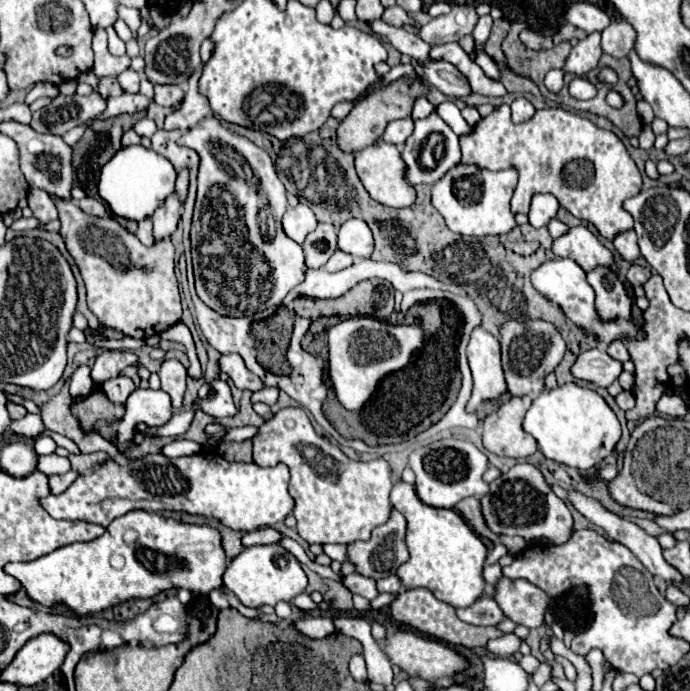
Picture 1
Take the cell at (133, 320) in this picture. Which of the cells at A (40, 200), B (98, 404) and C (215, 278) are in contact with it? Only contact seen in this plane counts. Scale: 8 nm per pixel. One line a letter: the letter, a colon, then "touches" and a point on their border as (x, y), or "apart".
A: touches (56, 210)
B: apart
C: apart

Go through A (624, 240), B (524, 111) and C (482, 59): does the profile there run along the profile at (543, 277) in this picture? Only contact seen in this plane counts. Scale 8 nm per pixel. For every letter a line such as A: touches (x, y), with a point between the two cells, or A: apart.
A: apart
B: apart
C: apart

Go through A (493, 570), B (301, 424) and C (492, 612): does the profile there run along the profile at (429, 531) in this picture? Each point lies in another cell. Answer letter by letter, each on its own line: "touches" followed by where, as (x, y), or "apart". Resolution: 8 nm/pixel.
A: touches (484, 579)
B: touches (390, 500)
C: touches (472, 603)

